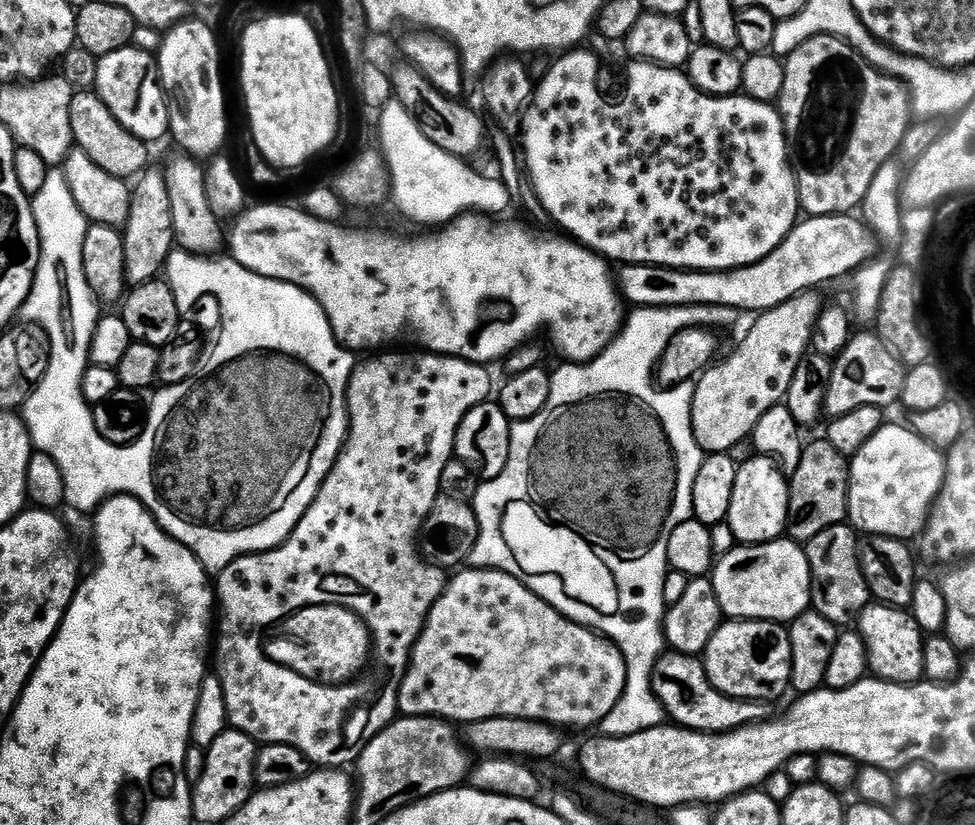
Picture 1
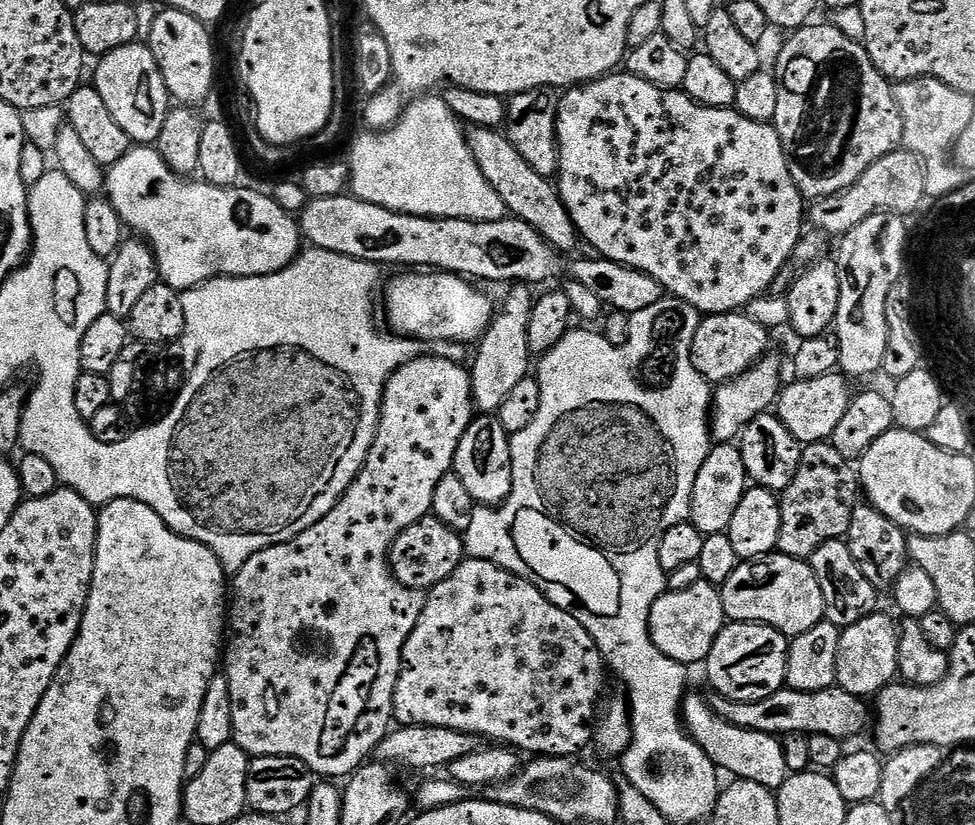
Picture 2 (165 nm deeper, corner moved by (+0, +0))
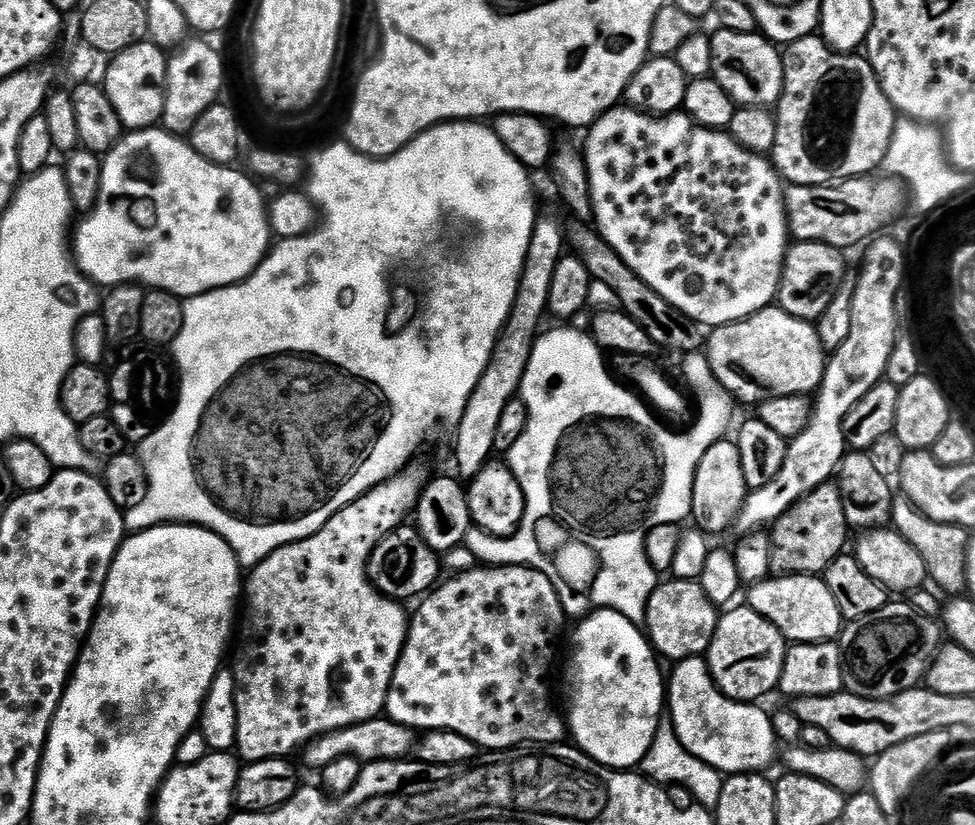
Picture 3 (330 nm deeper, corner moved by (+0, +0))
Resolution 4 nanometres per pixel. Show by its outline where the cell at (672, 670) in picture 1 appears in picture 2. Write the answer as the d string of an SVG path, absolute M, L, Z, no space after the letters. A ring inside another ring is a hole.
M833 686L821 692L796 692L790 687L783 687L779 692L770 694L770 698L758 702L738 702L728 700L719 694L707 697L709 706L726 722L750 731L787 738L797 734L817 736L830 734L834 738L848 742L851 736L859 732L869 731L870 708L863 699L844 691L839 686Z

